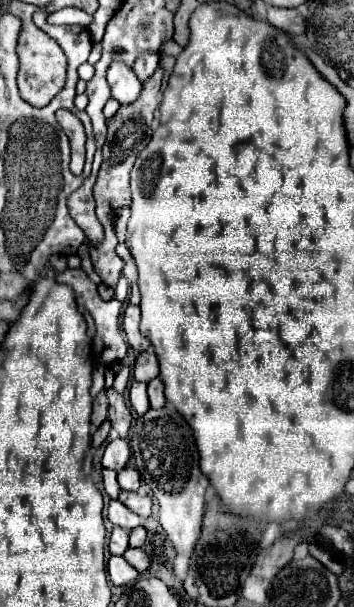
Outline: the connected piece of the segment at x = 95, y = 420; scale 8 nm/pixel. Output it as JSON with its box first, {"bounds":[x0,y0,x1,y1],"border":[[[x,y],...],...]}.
{"bounds":[92,391,108,431],"border":[[[106,391],[98,393],[98,397],[94,399],[94,411],[92,411],[92,431],[96,431],[102,421],[106,419],[108,413],[108,399],[106,399]]]}

